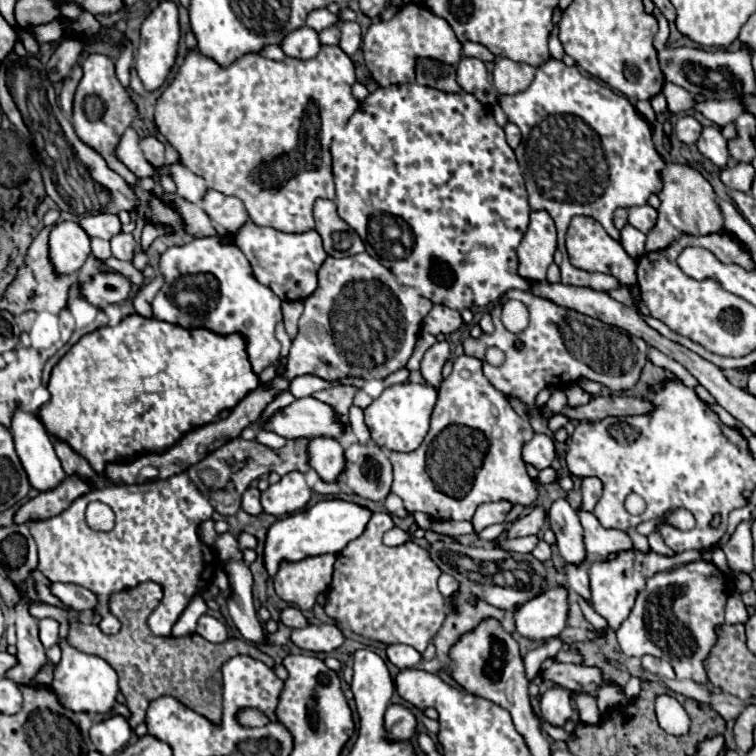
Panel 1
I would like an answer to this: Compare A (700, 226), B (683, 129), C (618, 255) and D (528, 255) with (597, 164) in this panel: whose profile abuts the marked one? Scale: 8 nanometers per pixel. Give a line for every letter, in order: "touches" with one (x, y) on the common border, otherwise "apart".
A: touches (660, 178)
B: apart
C: touches (606, 233)
D: touches (553, 222)

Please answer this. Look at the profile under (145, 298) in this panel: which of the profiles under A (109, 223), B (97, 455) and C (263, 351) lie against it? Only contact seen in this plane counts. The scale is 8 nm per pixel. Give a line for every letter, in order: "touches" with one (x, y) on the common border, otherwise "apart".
A: apart
B: touches (143, 316)
C: touches (157, 292)

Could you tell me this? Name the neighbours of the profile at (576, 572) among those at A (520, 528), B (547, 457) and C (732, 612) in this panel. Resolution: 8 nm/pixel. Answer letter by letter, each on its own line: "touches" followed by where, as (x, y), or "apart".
A: apart
B: apart
C: apart

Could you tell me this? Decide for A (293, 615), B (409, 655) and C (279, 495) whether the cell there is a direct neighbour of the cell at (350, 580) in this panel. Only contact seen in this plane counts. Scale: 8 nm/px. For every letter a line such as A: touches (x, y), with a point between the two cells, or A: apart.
A: apart
B: touches (406, 644)
C: apart

